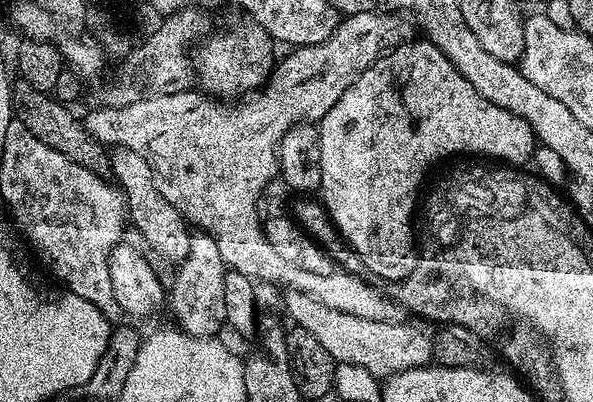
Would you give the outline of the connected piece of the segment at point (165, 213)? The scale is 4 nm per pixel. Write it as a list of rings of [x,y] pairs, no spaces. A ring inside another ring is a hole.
[[[122,147],[116,148],[110,154],[110,159],[115,165],[125,163],[125,183],[122,182],[121,188],[127,202],[129,221],[130,224],[135,224],[136,231],[147,240],[146,248],[161,251],[161,255],[165,255],[165,259],[176,263],[186,259],[189,255],[192,232],[189,230],[188,222],[184,221],[182,215],[177,211],[177,207],[173,207],[173,203],[169,203],[169,199],[165,199],[165,195],[160,191],[159,181],[149,167],[149,163],[145,159],[141,159],[141,155],[137,155],[135,151]]]

